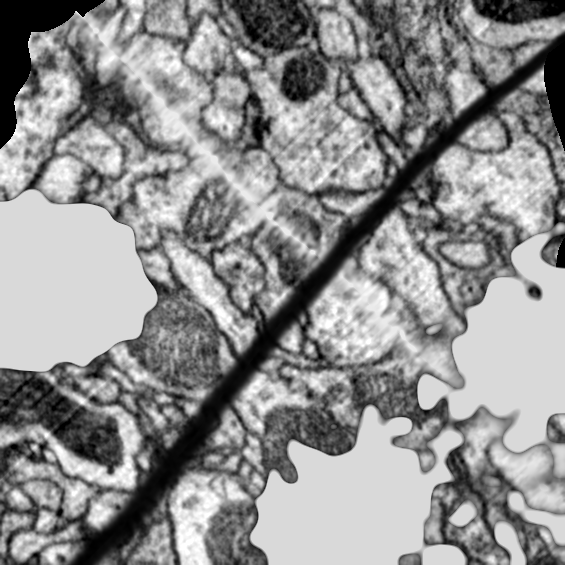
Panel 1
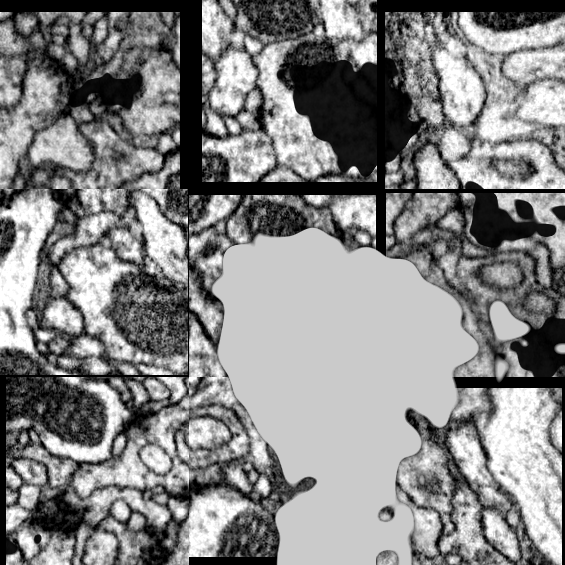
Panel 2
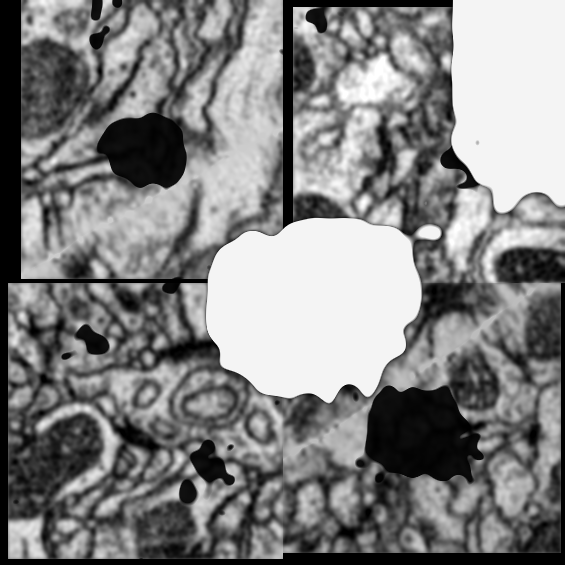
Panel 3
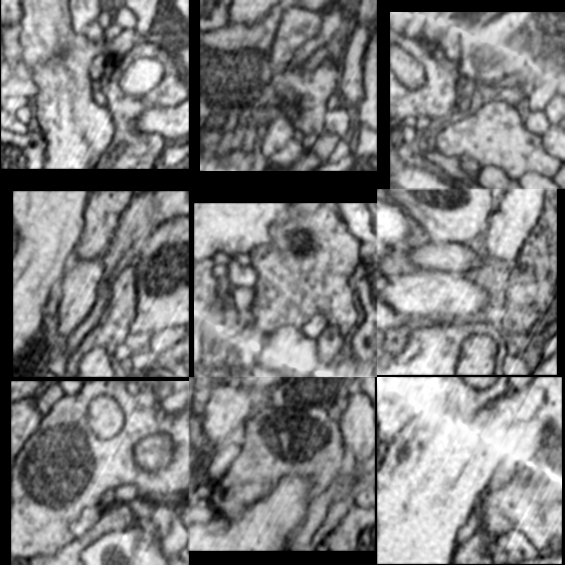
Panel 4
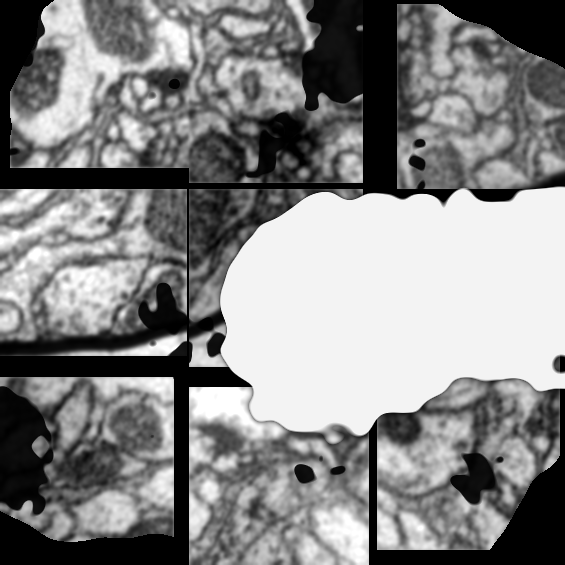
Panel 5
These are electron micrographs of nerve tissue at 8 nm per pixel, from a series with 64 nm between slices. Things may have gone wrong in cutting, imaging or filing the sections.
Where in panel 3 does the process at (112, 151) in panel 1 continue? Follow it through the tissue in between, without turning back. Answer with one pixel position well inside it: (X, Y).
(348, 444)

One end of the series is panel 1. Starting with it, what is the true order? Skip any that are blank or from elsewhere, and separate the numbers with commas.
1, 2, 3, 4, 5

